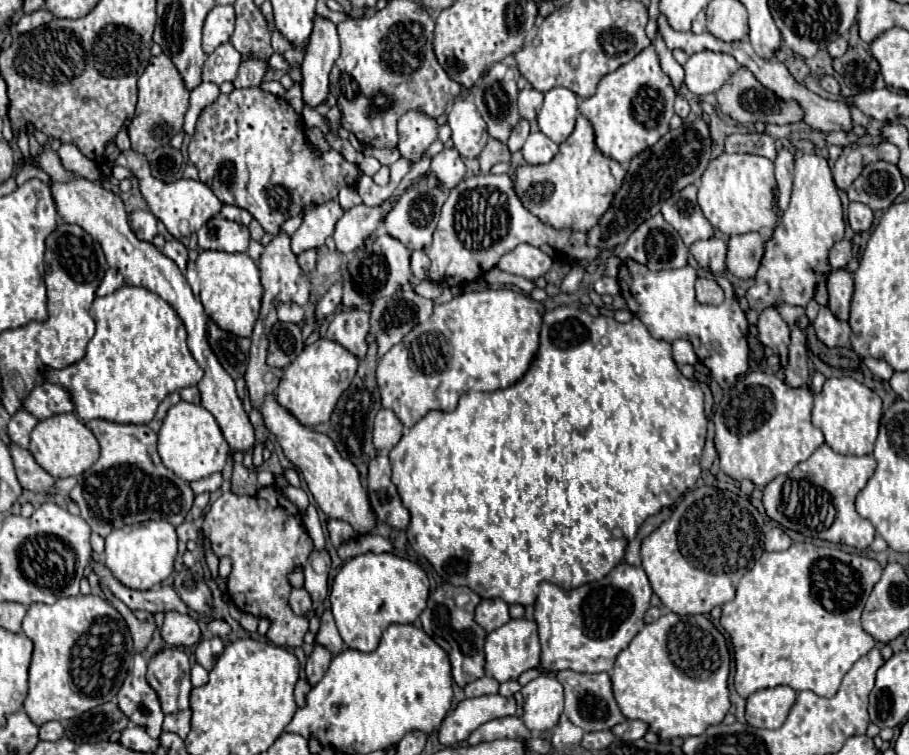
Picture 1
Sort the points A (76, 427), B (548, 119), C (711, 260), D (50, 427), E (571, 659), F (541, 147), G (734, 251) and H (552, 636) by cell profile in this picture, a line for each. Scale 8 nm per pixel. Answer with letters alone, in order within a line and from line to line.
A D
B
C
E H
F
G

